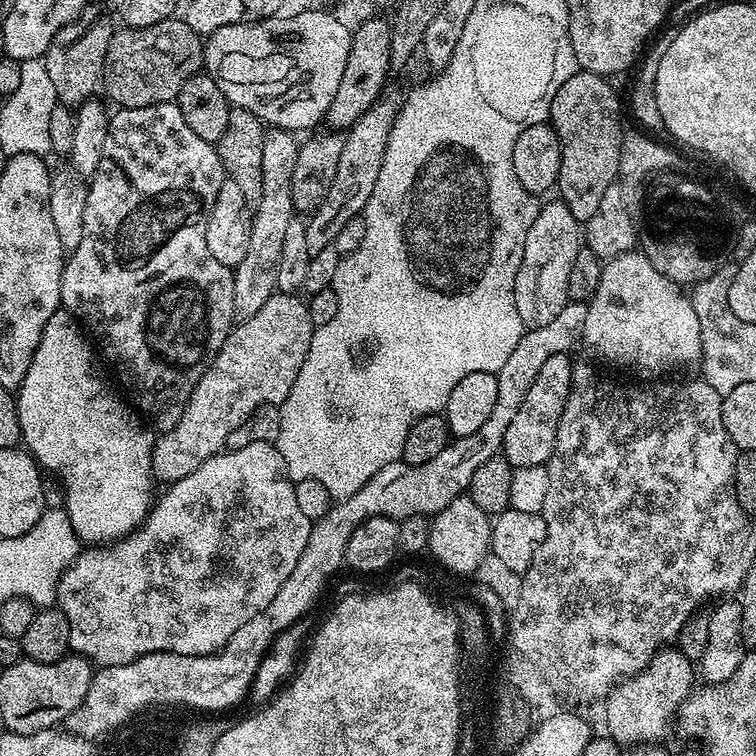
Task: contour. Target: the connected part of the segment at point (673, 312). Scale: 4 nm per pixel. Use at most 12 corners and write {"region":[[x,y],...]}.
{"region":[[643,251],[607,261],[582,344],[660,378],[700,359],[691,295]]}

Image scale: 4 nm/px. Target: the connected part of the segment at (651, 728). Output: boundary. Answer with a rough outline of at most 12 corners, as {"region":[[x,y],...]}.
{"region":[[657,652],[606,697],[607,735],[660,742],[693,691],[693,661]]}

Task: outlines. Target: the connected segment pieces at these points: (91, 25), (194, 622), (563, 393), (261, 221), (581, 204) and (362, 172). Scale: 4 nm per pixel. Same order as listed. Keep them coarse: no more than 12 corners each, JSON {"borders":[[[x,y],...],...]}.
{"borders":[[[93,2],[42,58],[56,99],[101,91],[113,17]],[[275,444],[206,458],[56,604],[100,668],[219,652],[313,521]],[[571,355],[546,358],[506,426],[514,469],[547,465],[570,394]],[[264,133],[262,202],[233,271],[236,316],[277,291],[301,141]],[[603,76],[558,86],[555,191],[579,222],[617,183],[626,128]],[[385,91],[347,129],[305,228],[310,253],[363,213],[402,103]]]}

